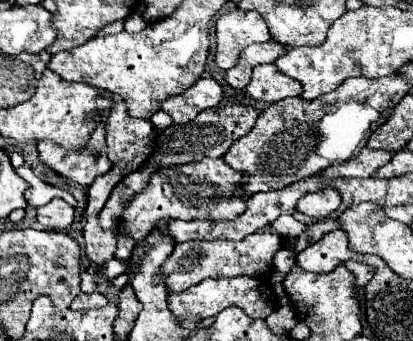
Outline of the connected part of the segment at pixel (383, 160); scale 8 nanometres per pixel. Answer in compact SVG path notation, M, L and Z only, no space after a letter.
M361 148L361 152L345 160L341 164L333 164L325 168L321 174L327 178L339 178L339 176L353 176L353 178L369 178L373 176L381 166L385 166L395 152L391 150L373 150L373 148Z

